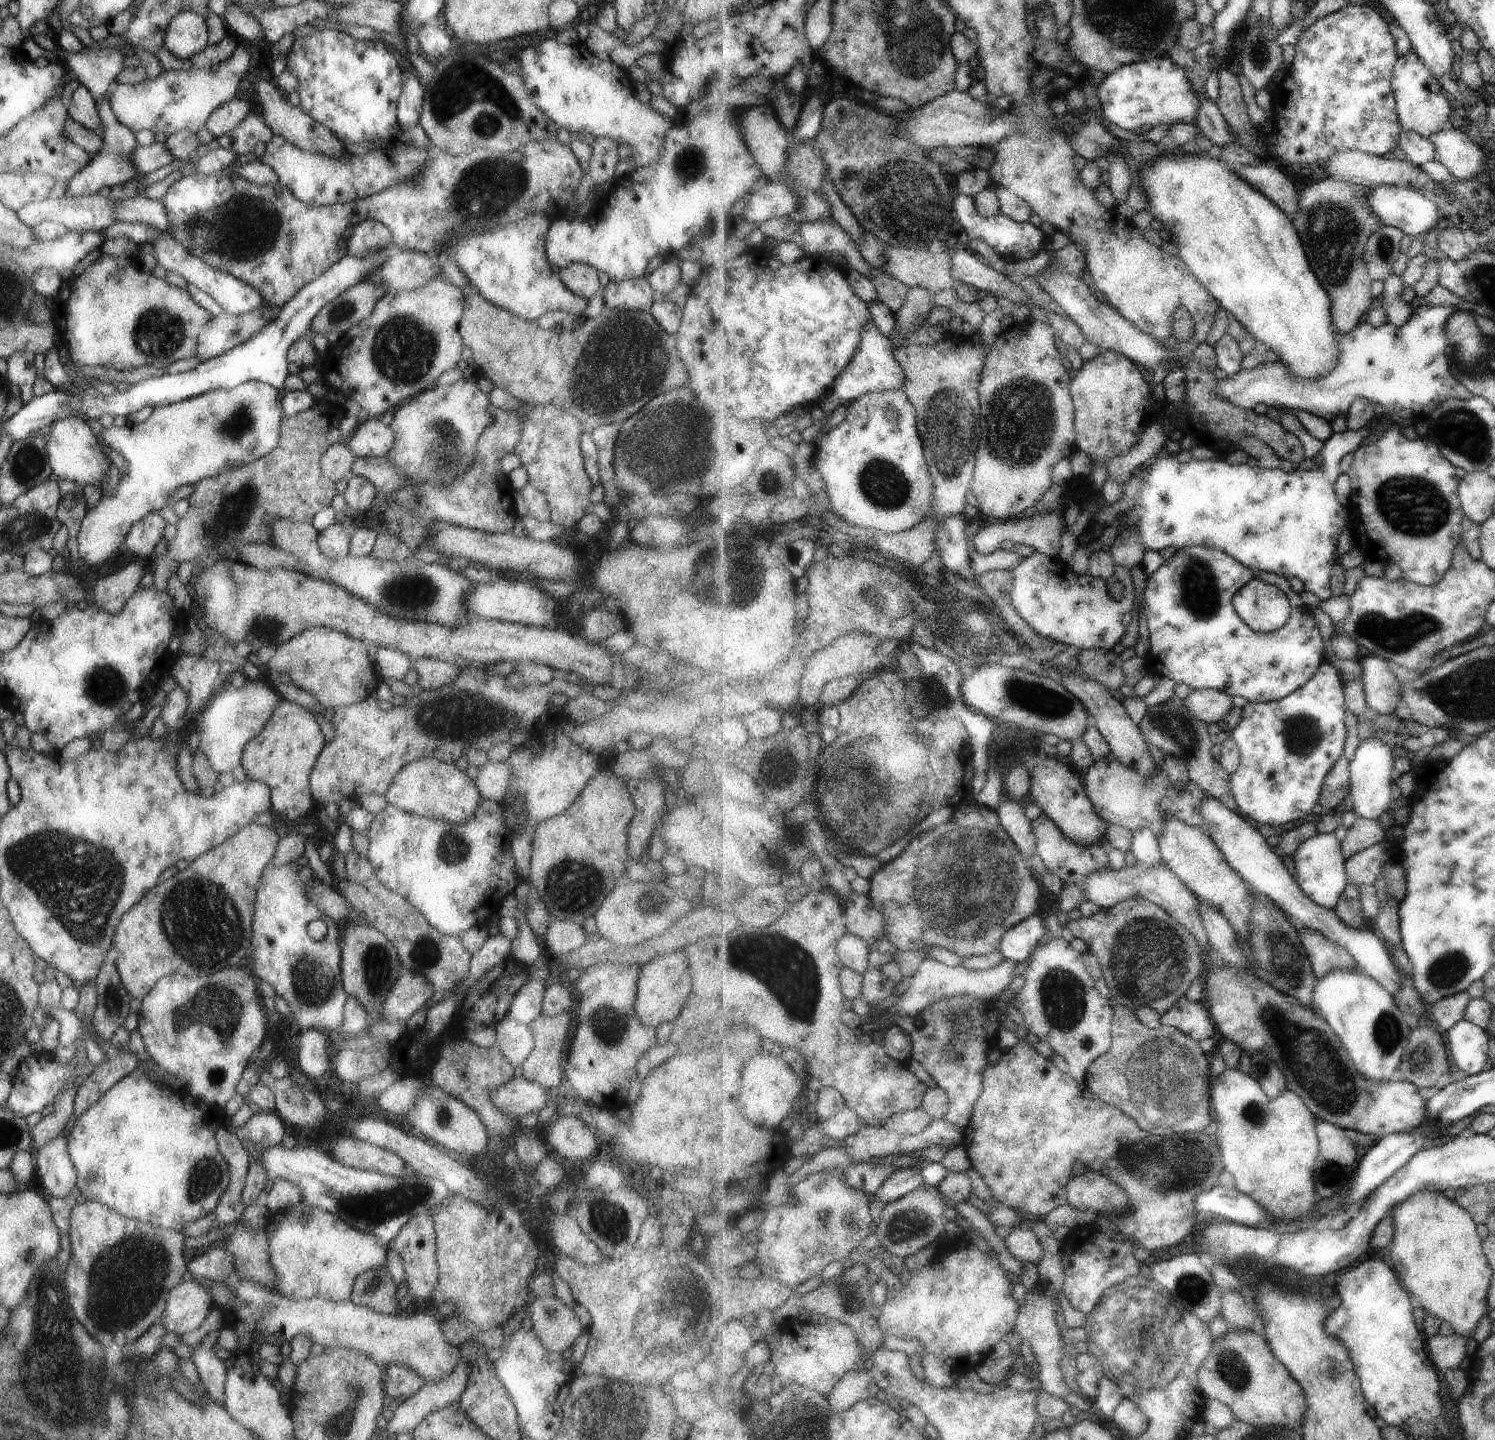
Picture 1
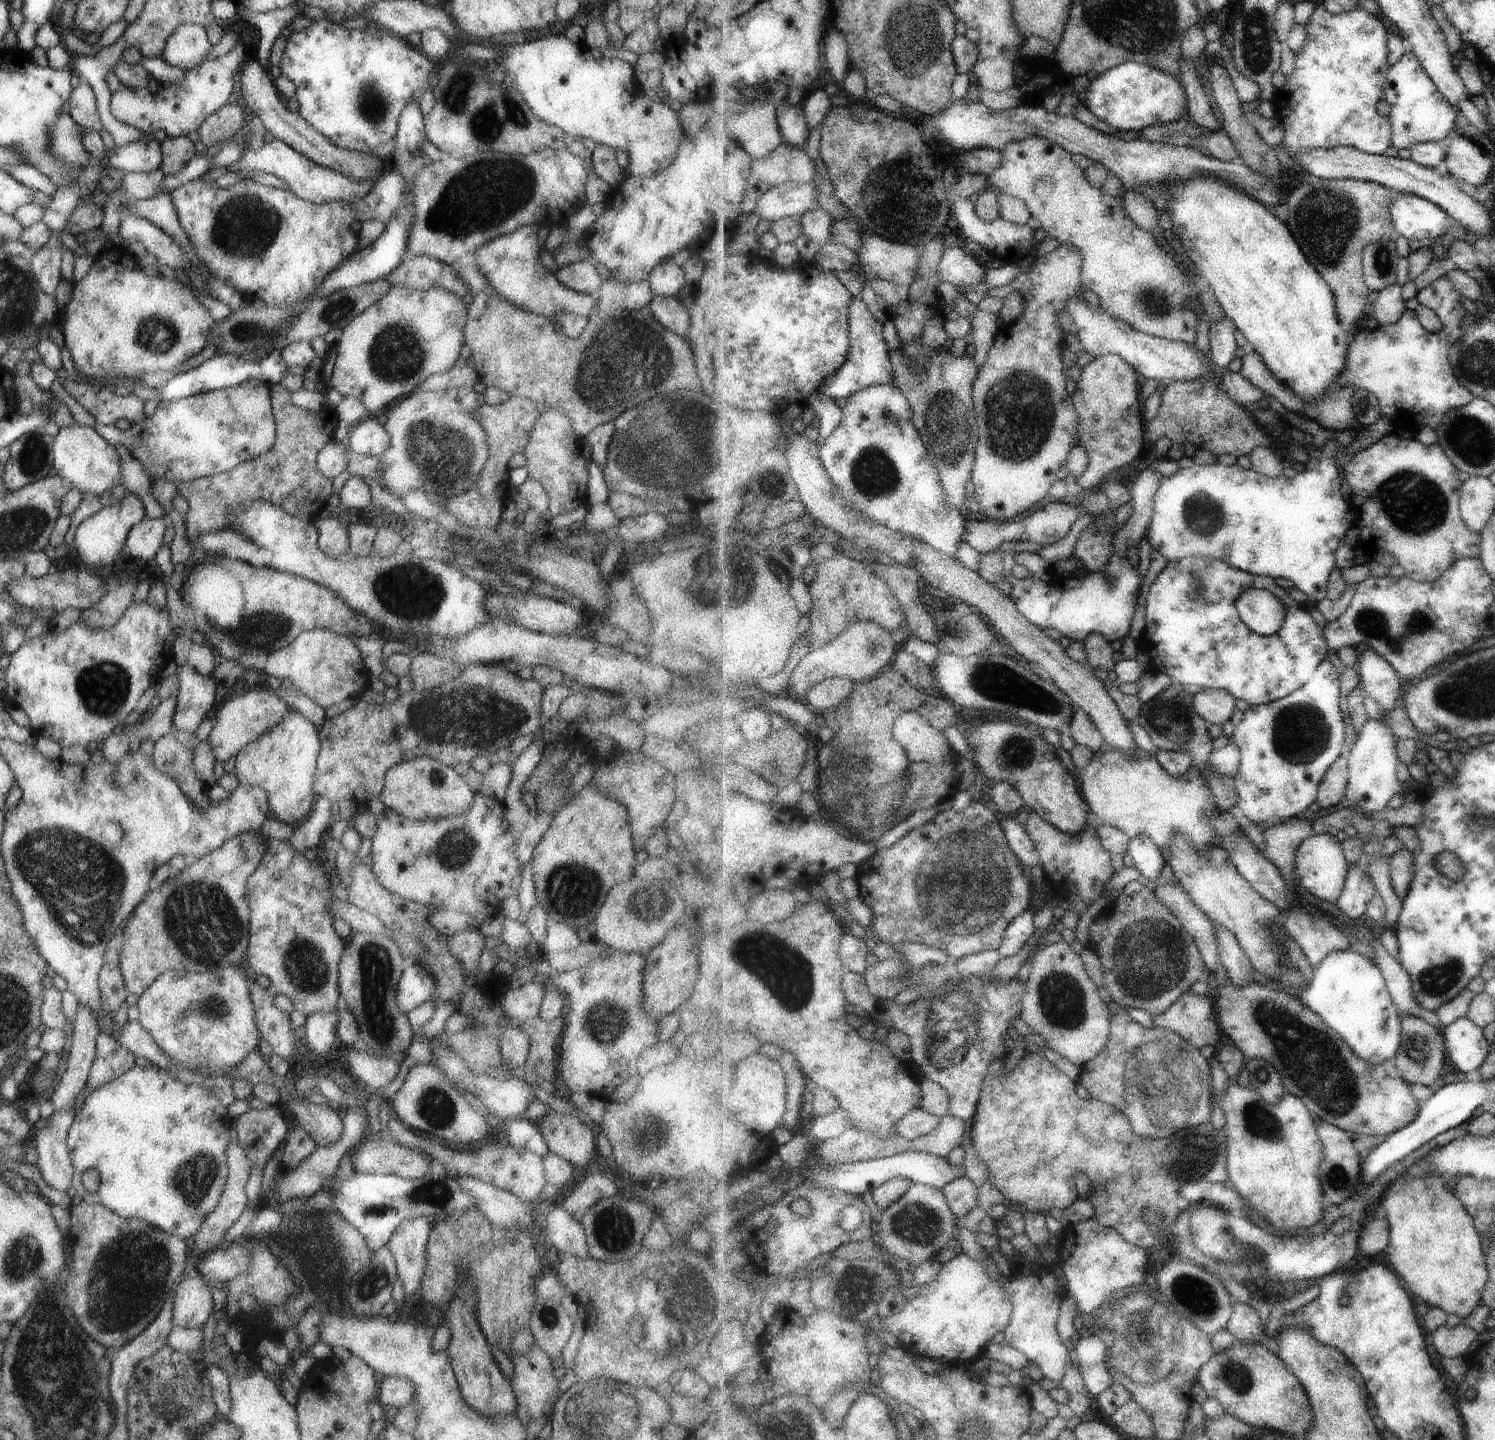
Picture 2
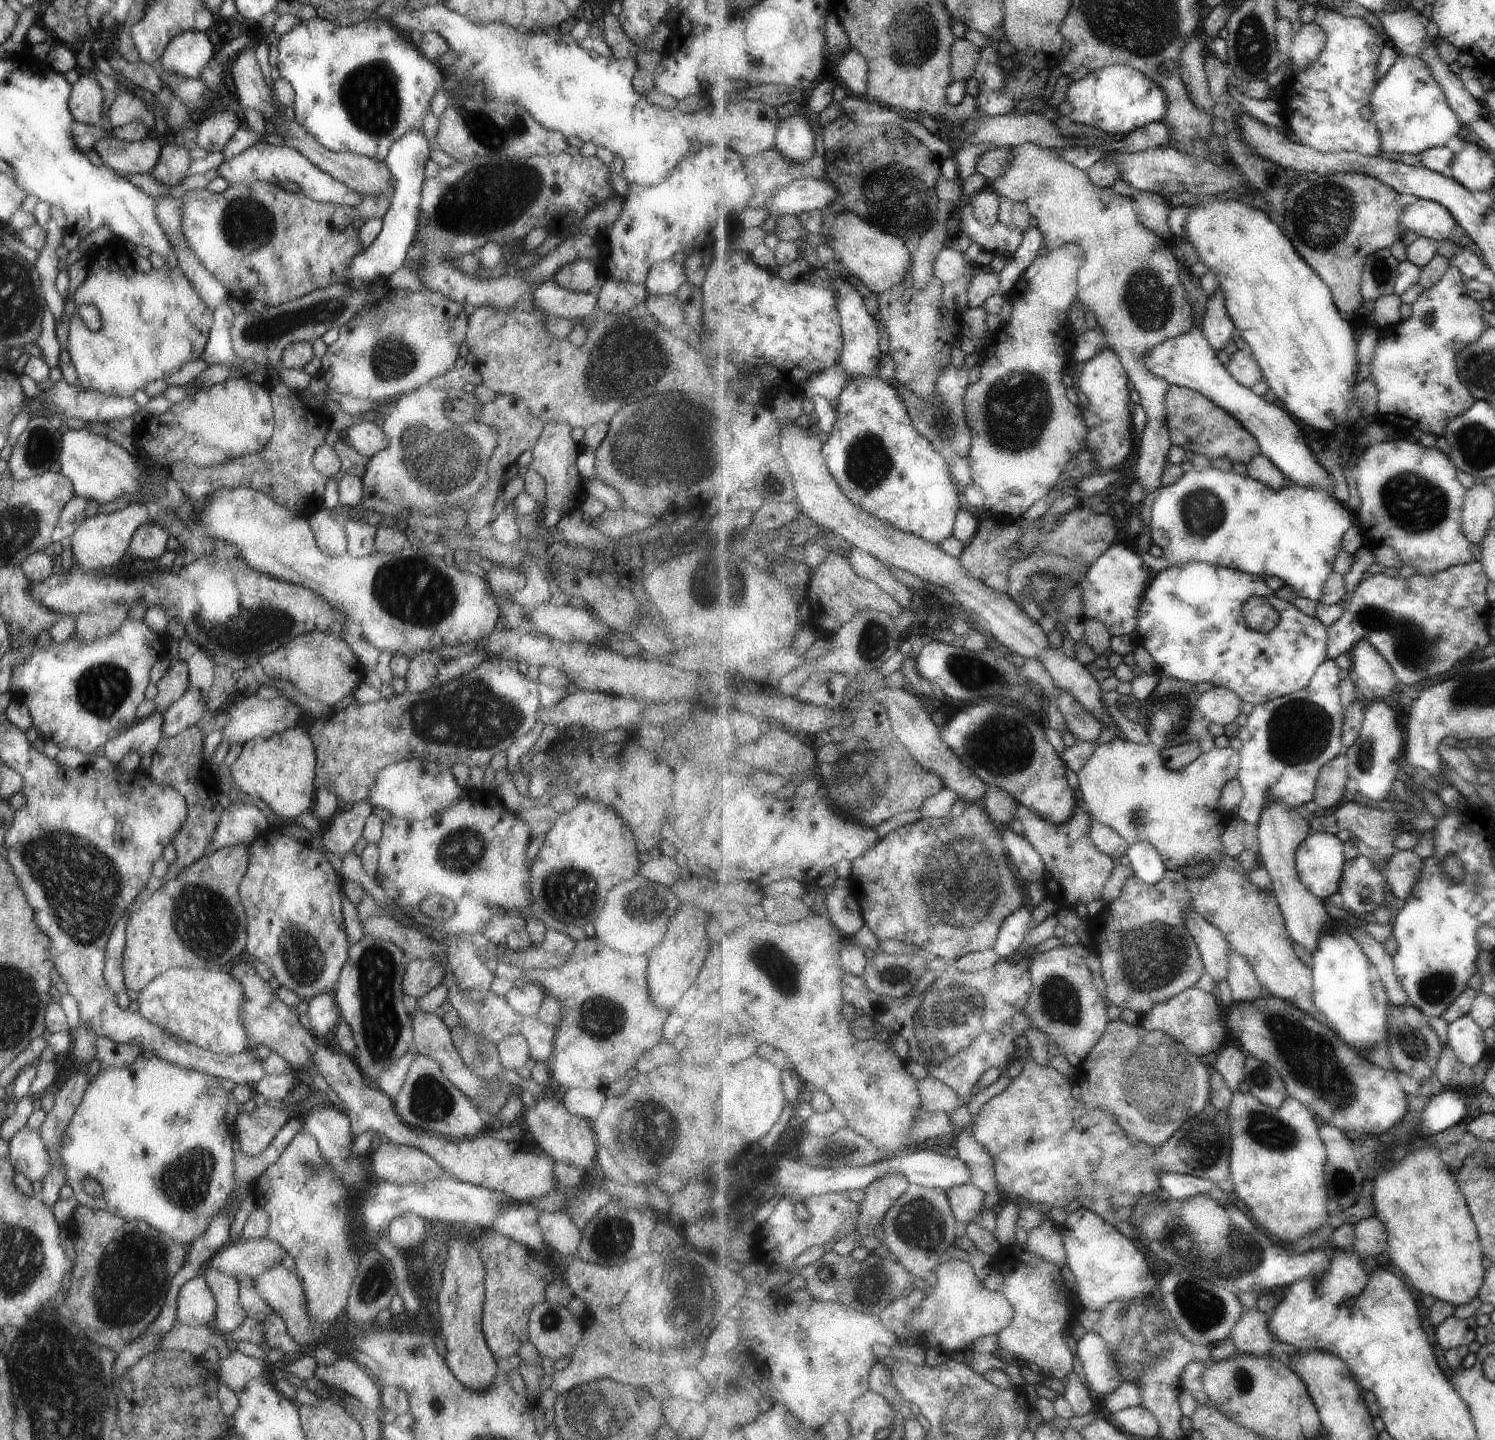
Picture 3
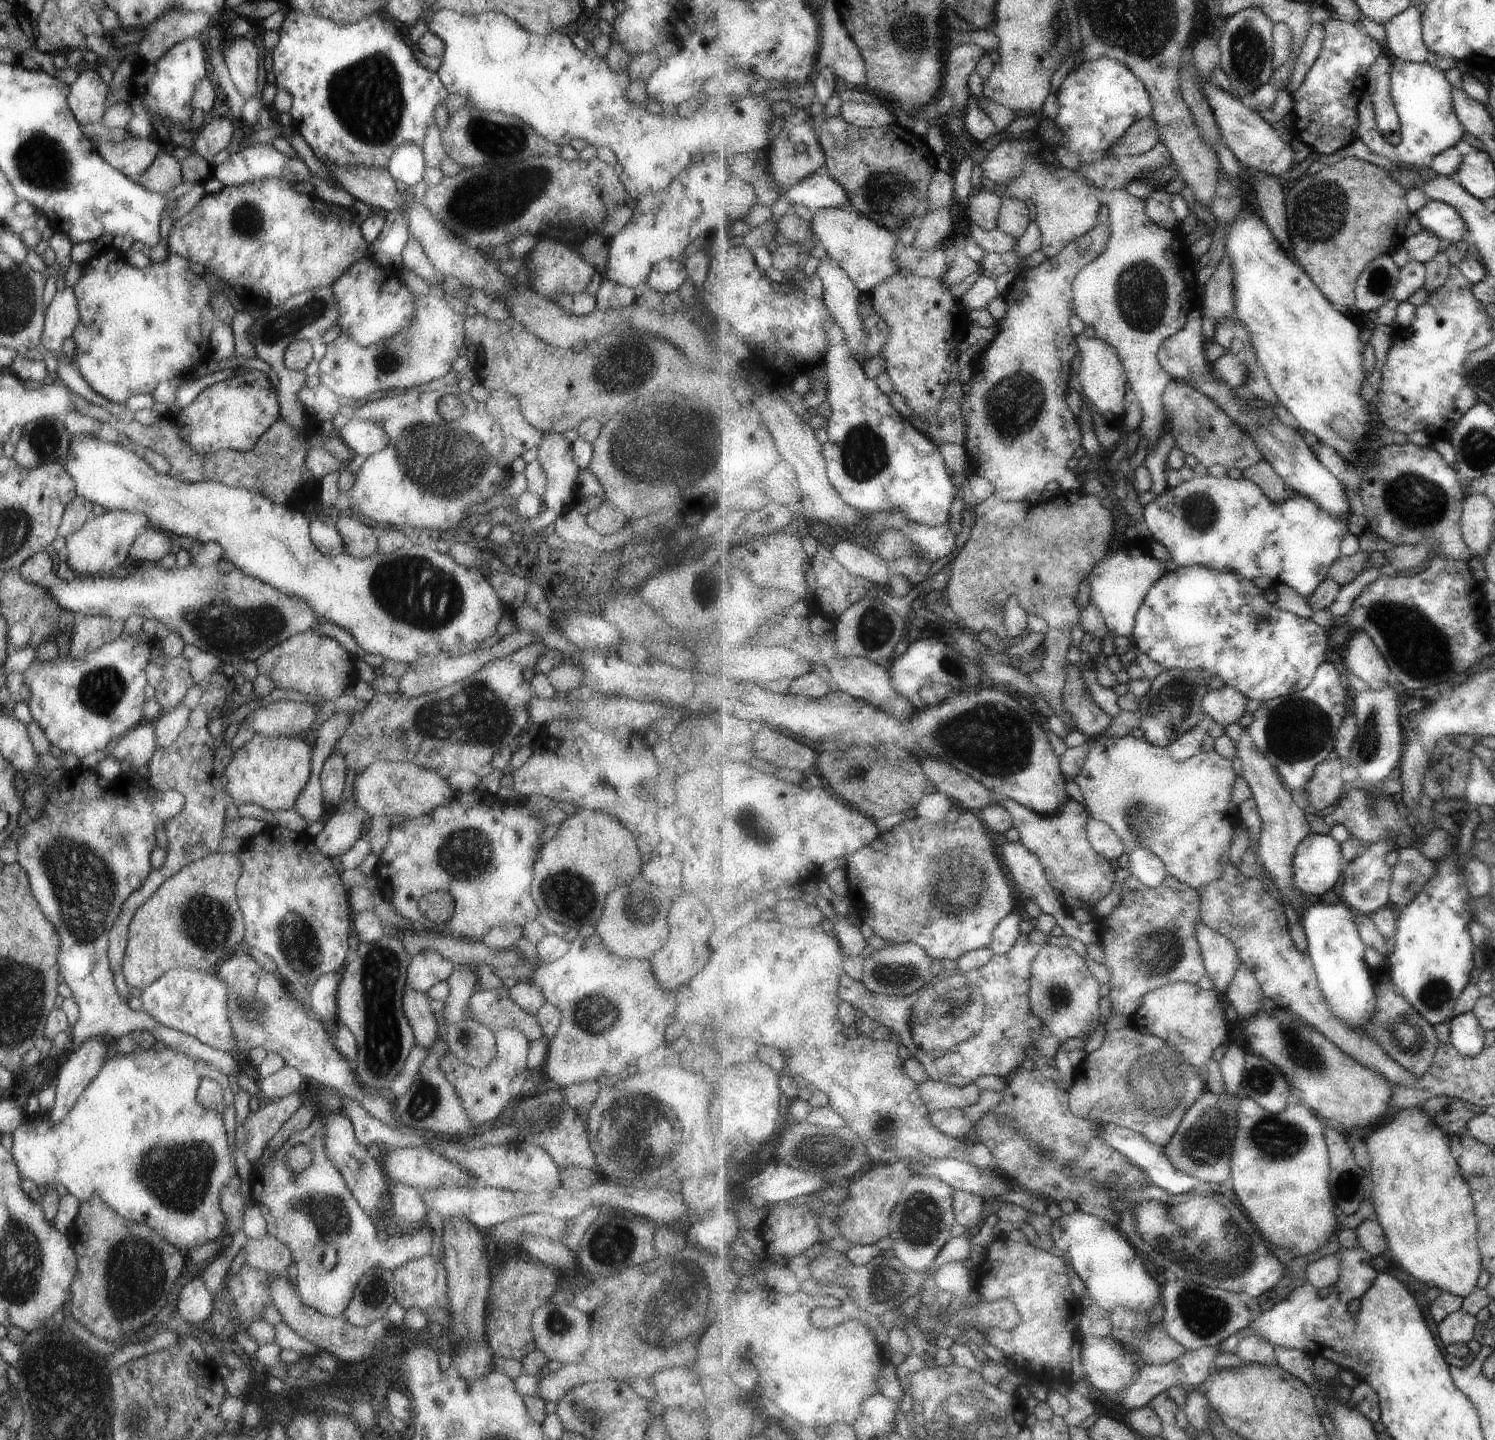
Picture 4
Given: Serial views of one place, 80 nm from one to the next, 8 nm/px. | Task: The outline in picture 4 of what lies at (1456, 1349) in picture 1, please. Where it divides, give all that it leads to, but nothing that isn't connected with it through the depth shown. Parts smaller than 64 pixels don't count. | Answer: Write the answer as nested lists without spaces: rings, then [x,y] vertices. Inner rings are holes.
[[[1461,1309],[1453,1312],[1438,1324],[1438,1336],[1443,1344],[1449,1346],[1453,1343],[1471,1342],[1475,1338],[1477,1318]]]

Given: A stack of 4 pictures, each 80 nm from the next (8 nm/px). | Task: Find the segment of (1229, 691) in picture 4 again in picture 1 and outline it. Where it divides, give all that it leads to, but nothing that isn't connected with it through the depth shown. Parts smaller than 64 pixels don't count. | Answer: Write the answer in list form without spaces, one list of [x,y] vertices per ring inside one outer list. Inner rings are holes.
[[[1194,689],[1185,700],[1189,712],[1207,724],[1223,722],[1235,706],[1234,697],[1215,689]]]

